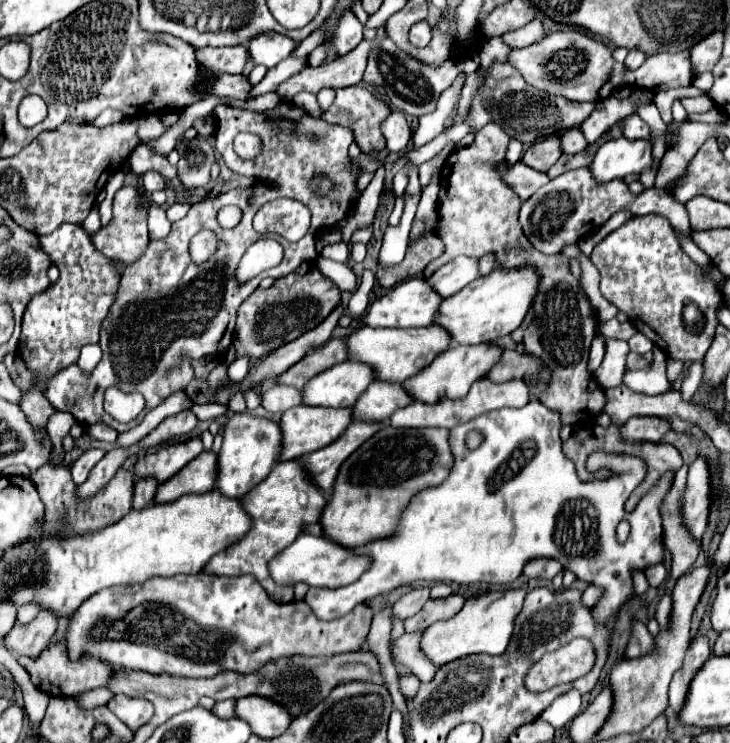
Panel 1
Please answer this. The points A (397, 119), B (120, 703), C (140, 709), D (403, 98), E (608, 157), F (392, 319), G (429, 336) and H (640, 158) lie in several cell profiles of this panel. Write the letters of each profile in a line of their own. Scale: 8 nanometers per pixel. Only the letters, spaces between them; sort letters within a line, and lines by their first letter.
A
B C
D
E H
F
G

